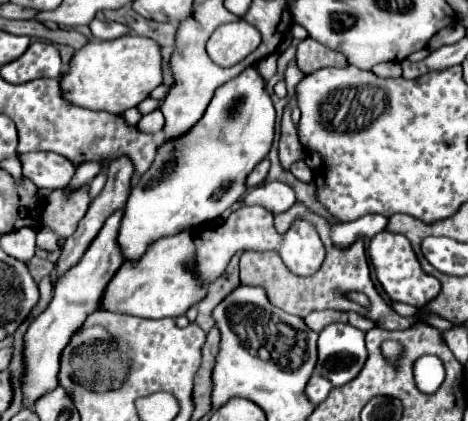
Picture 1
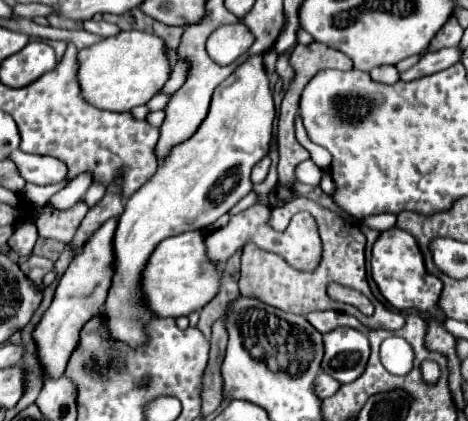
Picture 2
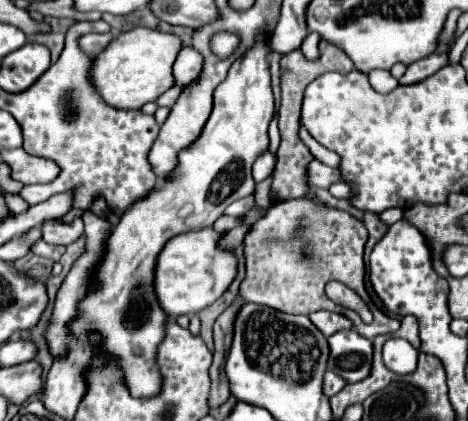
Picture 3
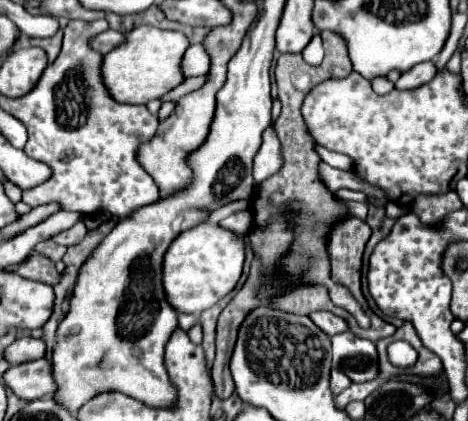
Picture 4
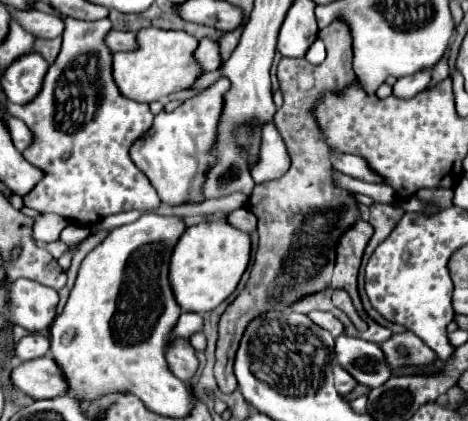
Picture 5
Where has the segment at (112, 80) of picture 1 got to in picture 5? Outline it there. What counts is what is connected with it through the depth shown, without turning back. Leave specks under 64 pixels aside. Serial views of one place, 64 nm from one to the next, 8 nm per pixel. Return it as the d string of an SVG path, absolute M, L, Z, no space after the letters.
M150 26L136 32L136 42L138 42L136 50L112 54L112 76L124 98L150 104L154 100L166 98L172 92L188 88L200 76L200 68L192 58L198 40L188 32L160 30Z

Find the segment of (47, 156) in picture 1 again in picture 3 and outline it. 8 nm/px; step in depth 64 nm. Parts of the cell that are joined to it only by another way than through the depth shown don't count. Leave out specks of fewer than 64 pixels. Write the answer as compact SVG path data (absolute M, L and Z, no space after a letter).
M22 148L4 152L2 160L12 168L12 178L22 184L42 184L52 182L60 174L60 168L54 160L36 158L26 154Z

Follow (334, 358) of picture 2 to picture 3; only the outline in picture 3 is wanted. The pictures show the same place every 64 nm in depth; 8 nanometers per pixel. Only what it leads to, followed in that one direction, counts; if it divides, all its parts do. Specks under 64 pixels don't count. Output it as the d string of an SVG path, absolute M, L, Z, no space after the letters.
M340 330L328 336L330 356L328 370L342 376L346 382L358 382L370 374L372 342L356 330Z

